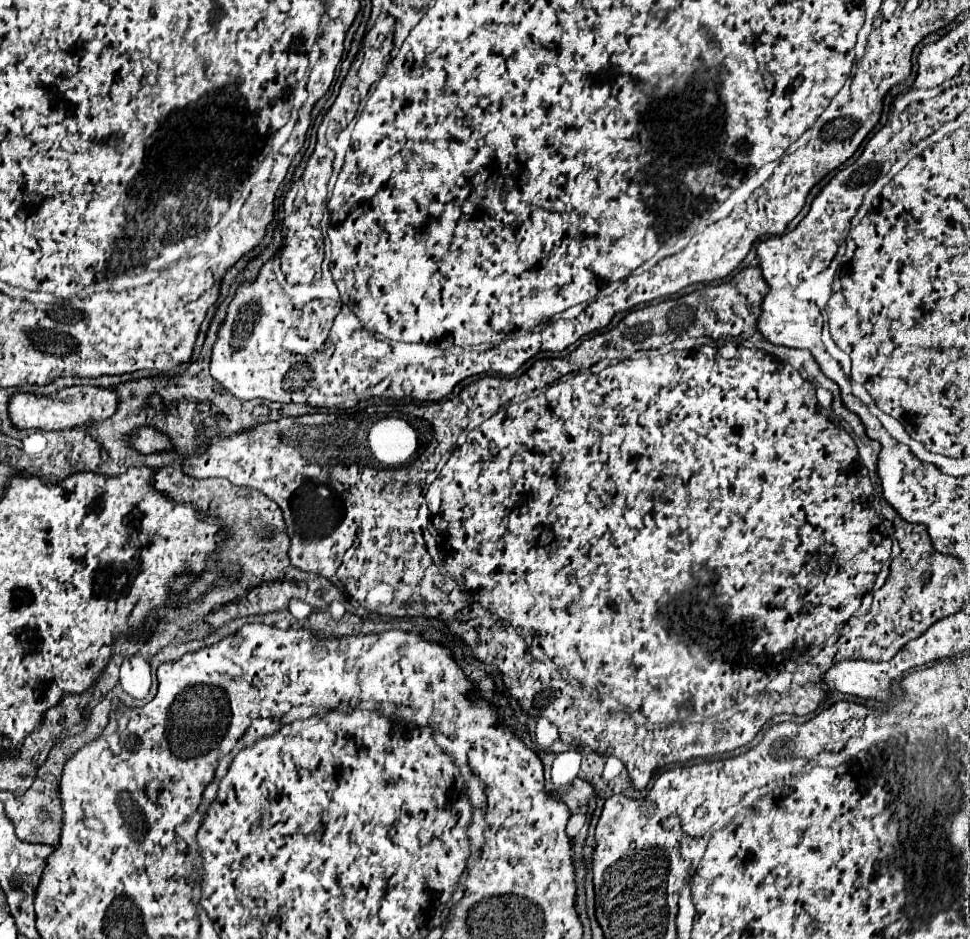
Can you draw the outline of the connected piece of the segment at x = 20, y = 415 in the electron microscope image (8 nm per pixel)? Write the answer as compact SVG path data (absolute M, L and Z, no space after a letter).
M65 387L51 395L15 391L9 397L9 419L17 429L73 429L89 421L101 421L115 413L117 395L103 387Z

